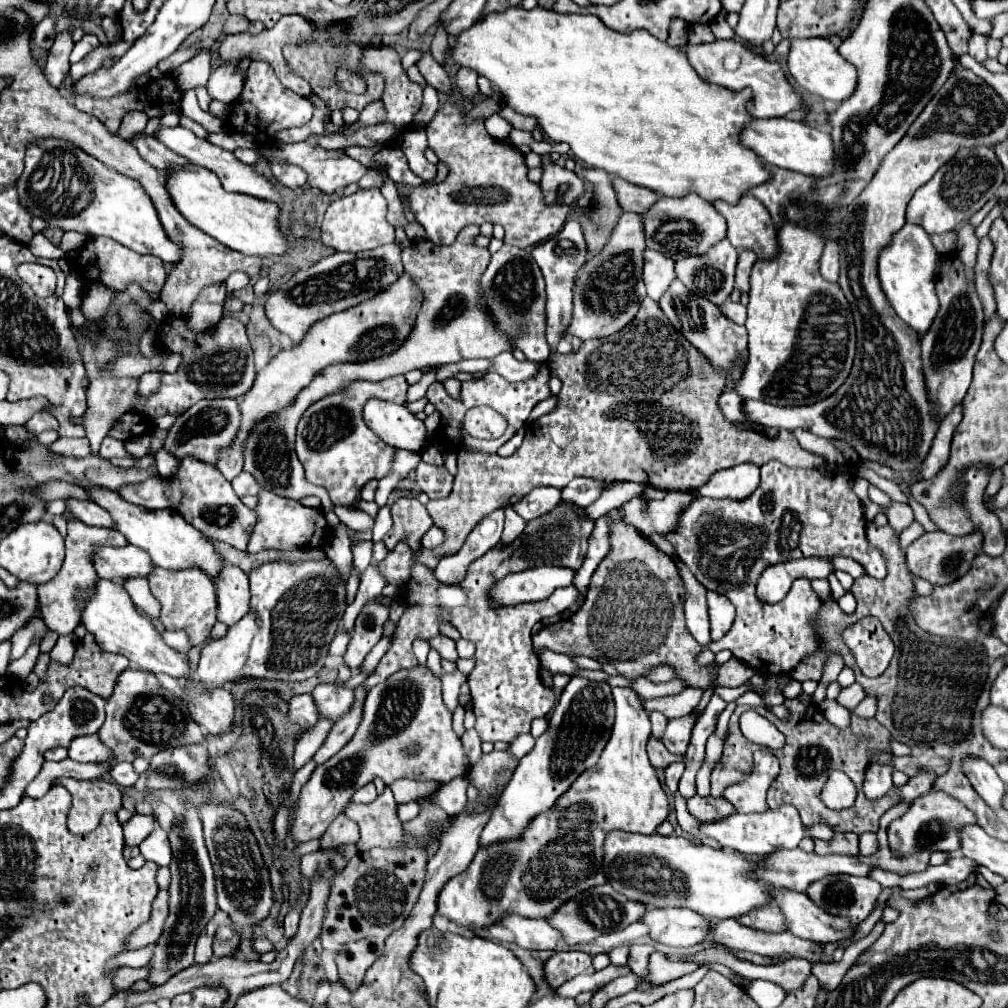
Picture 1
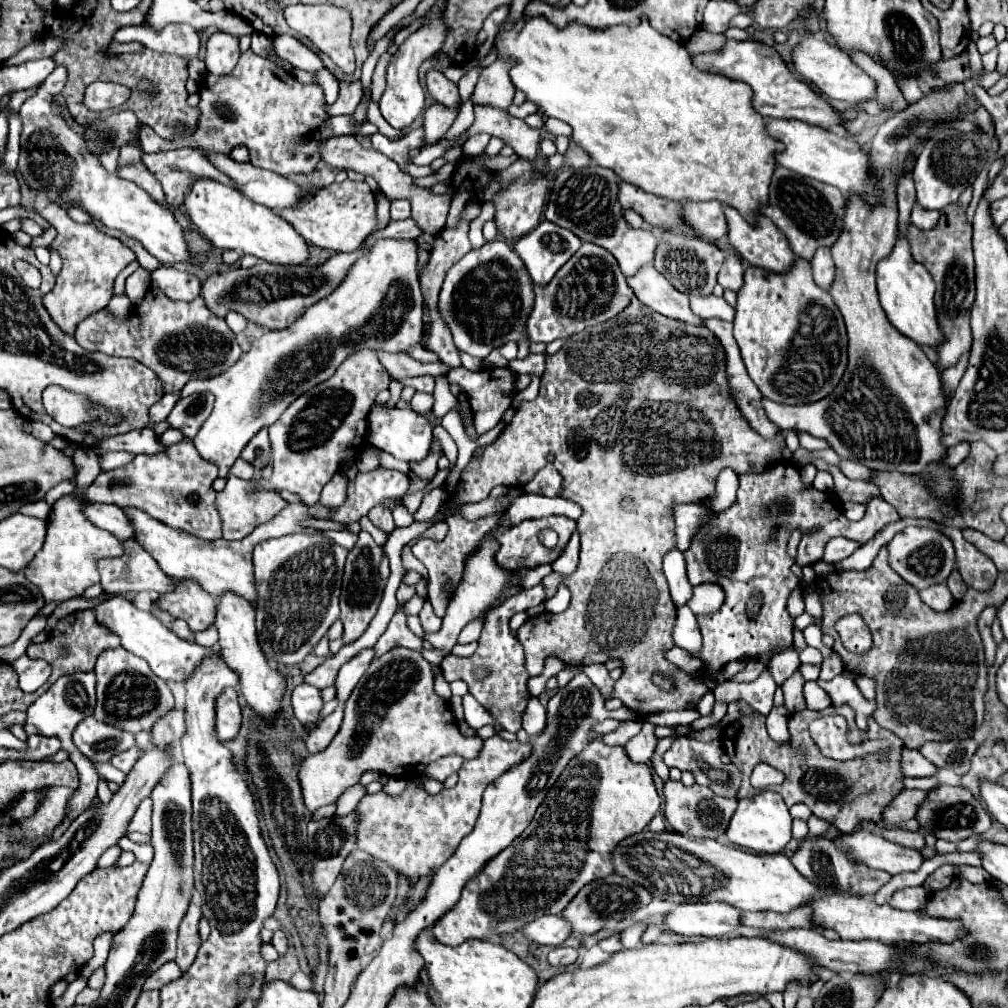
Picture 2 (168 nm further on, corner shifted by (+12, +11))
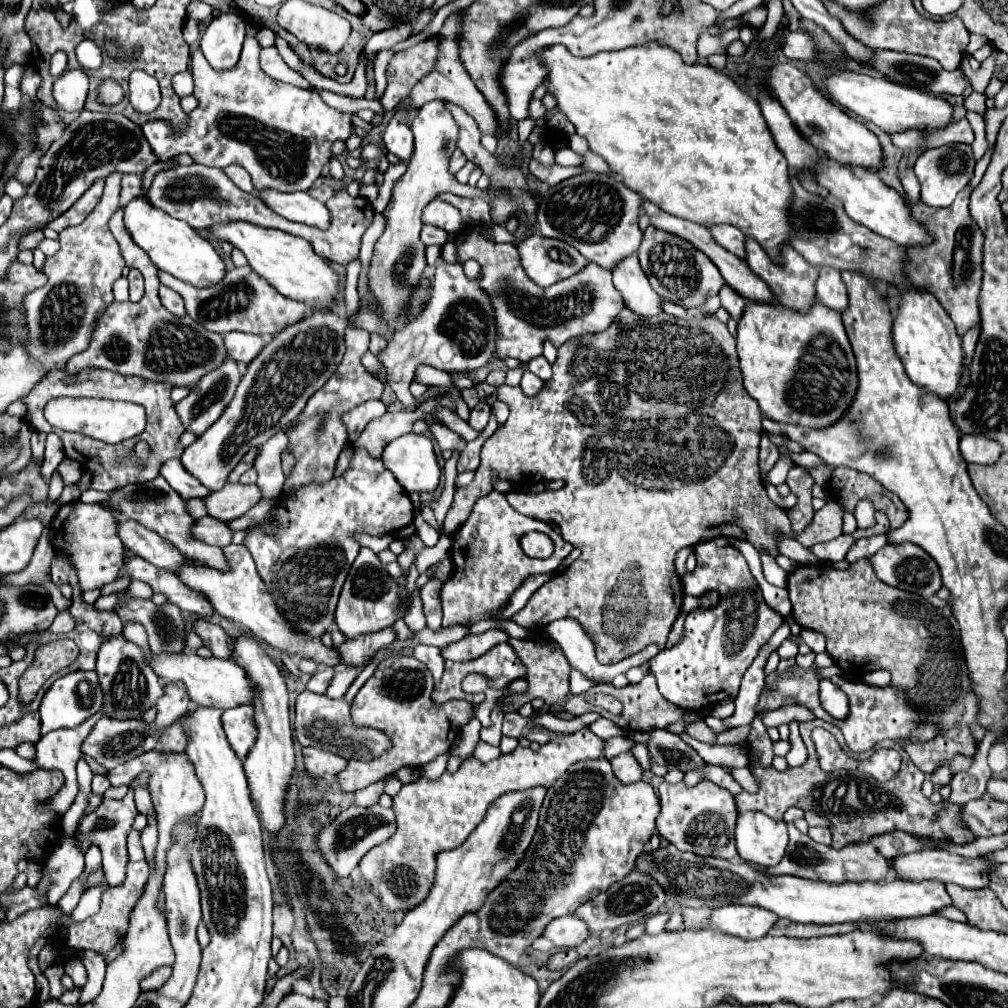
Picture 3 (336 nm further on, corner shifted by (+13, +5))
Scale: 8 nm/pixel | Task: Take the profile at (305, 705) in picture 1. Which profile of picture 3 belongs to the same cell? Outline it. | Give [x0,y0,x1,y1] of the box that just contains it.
[294,691,390,759]

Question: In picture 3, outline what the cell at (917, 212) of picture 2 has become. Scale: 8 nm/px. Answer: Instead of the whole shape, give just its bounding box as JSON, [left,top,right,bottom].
[902,171,920,203]

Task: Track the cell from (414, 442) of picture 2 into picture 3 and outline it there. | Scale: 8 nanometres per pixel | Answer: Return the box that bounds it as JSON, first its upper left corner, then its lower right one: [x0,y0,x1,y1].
[382,433,440,493]

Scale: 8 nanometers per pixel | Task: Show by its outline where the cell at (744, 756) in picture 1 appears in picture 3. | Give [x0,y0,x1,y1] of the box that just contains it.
[734,719,974,849]

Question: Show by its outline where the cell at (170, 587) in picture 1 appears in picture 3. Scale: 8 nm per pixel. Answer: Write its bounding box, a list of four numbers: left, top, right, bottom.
[192,619,230,659]

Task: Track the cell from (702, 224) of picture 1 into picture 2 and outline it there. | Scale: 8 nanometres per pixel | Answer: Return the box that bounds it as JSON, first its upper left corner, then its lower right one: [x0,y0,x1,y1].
[683,201,727,239]

